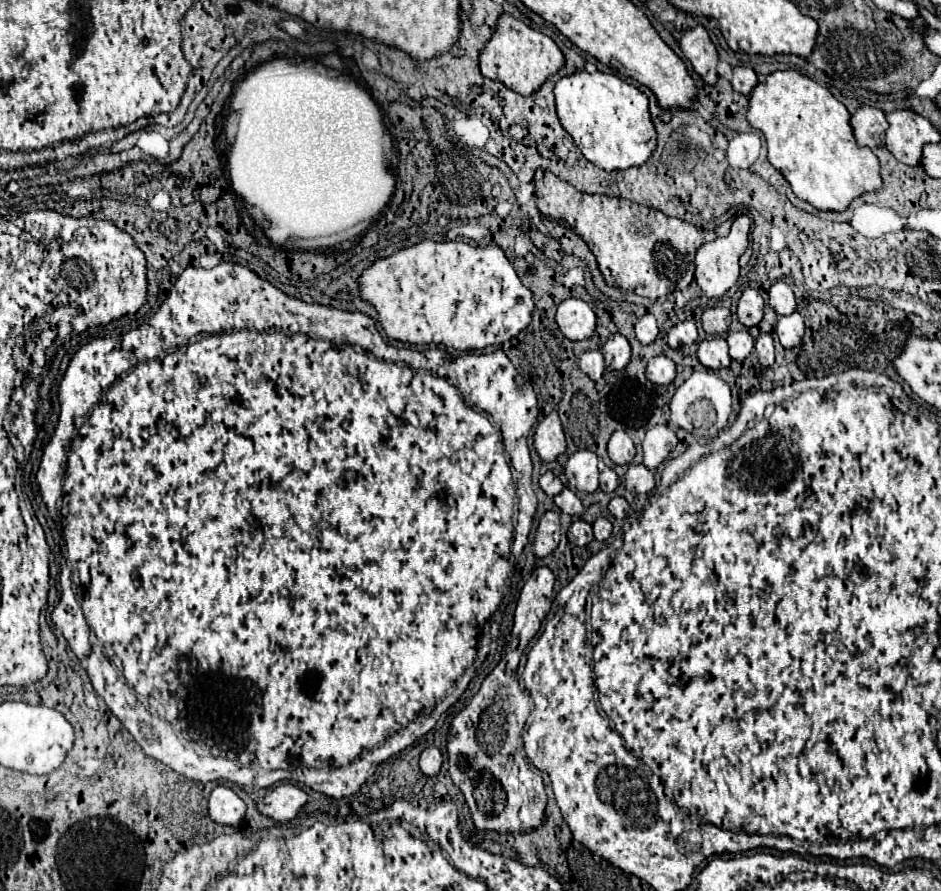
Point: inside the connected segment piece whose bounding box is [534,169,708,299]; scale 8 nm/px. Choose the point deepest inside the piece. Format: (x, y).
(639, 250)

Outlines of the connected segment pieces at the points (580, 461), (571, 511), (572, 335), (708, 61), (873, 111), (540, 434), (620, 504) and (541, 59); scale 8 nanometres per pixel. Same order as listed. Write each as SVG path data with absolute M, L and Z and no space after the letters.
M582 449L582 451L576 451L566 467L564 467L564 473L568 477L568 487L572 491L580 491L580 493L594 493L598 489L598 457L596 453L588 451L588 449Z
M564 489L562 493L558 493L554 497L554 503L560 507L562 513L568 513L572 517L580 517L584 513L584 507L580 503L580 499L576 497L576 493L572 493L570 489Z
M566 299L558 305L556 323L570 341L582 341L594 333L596 315L582 299Z
M702 25L688 29L680 39L680 49L690 59L694 71L704 79L704 83L714 85L718 79L718 51L710 41L708 31Z
M860 107L852 119L852 129L854 129L854 137L858 141L860 147L882 147L884 145L884 135L888 129L888 121L886 115L876 109L876 107Z
M558 411L548 413L538 423L536 433L534 433L534 447L544 463L554 461L558 455L566 451L566 437L564 437L562 423L558 419Z
M614 497L608 507L610 507L610 513L612 513L616 519L624 519L626 513L628 513L628 509L630 509L624 497Z
M508 13L498 17L494 37L484 45L484 49L480 53L482 75L504 83L508 89L512 89L520 95L532 95L534 91L538 91L548 77L556 75L564 67L564 63L566 61L564 61L562 51L548 35L542 35L542 33L530 29L520 19L514 19Z

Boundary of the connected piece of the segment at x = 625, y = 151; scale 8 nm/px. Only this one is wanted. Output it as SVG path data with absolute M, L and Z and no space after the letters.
M578 71L562 77L554 89L562 127L572 135L582 155L604 171L640 167L656 149L656 129L648 111L648 97L634 85L608 73Z

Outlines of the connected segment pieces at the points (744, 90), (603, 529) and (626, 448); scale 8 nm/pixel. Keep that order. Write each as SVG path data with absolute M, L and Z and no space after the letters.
M734 67L734 79L732 79L732 87L742 93L742 95L750 95L752 89L758 85L758 77L756 71L752 67Z
M600 517L594 521L594 537L598 541L606 541L610 537L610 533L612 533L612 523L608 519Z
M614 431L608 441L608 455L616 465L630 465L634 461L636 449L626 431Z

